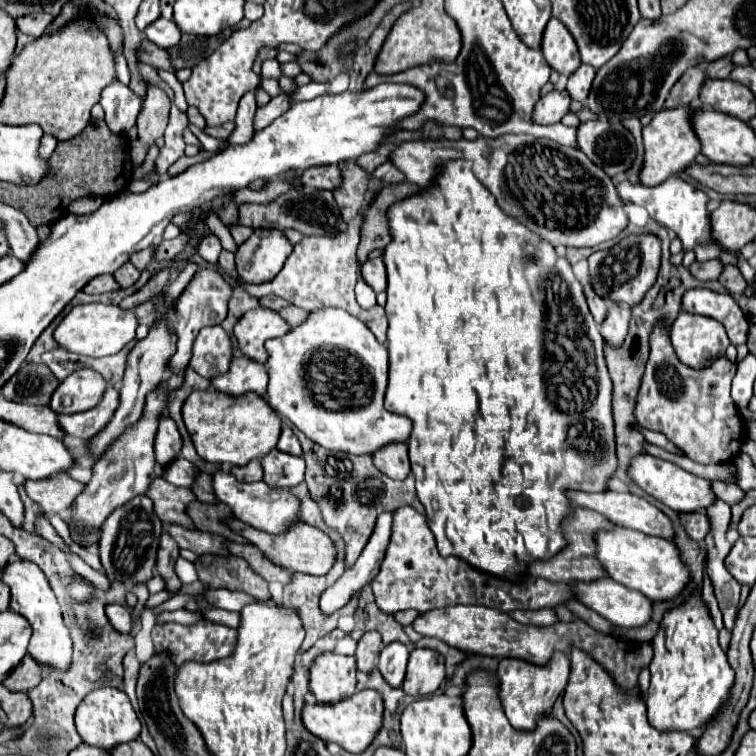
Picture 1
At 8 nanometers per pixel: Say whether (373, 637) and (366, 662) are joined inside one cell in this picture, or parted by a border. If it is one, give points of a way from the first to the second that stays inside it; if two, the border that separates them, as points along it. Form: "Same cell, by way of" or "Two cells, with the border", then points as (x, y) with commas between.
Same cell, by way of (368, 655)

